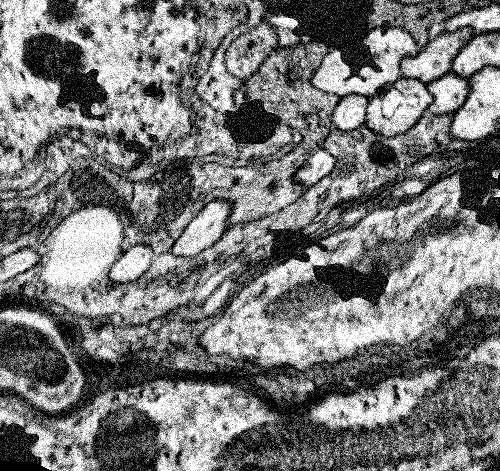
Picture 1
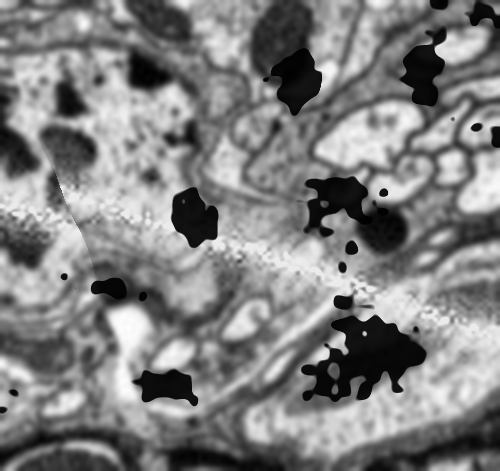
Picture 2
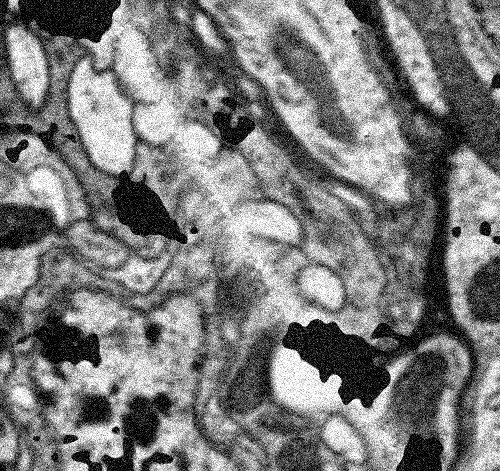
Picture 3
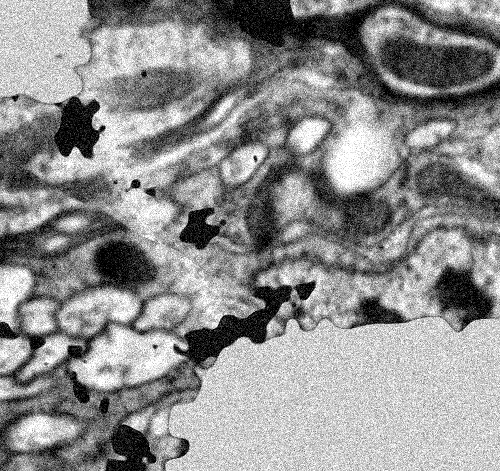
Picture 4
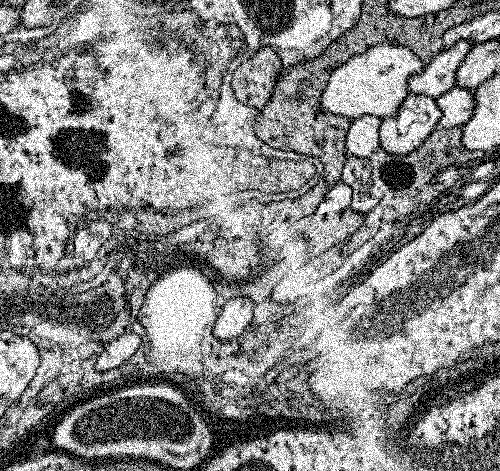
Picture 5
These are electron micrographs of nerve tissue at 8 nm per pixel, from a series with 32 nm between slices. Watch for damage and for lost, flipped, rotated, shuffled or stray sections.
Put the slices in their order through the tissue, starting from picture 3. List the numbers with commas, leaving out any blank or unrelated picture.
3, 1, 5, 4, 2

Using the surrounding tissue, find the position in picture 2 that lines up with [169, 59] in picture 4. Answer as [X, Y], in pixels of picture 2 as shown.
[337, 414]

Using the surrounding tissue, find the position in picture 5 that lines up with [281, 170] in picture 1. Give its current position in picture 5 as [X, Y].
[308, 205]

